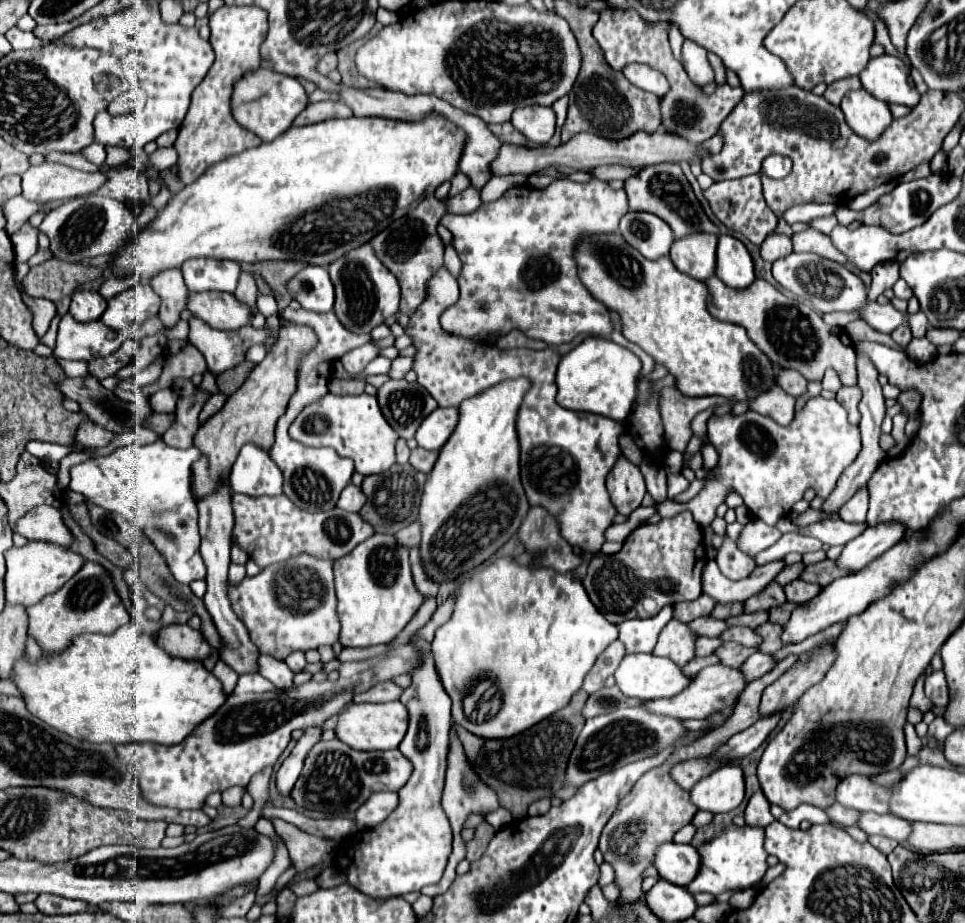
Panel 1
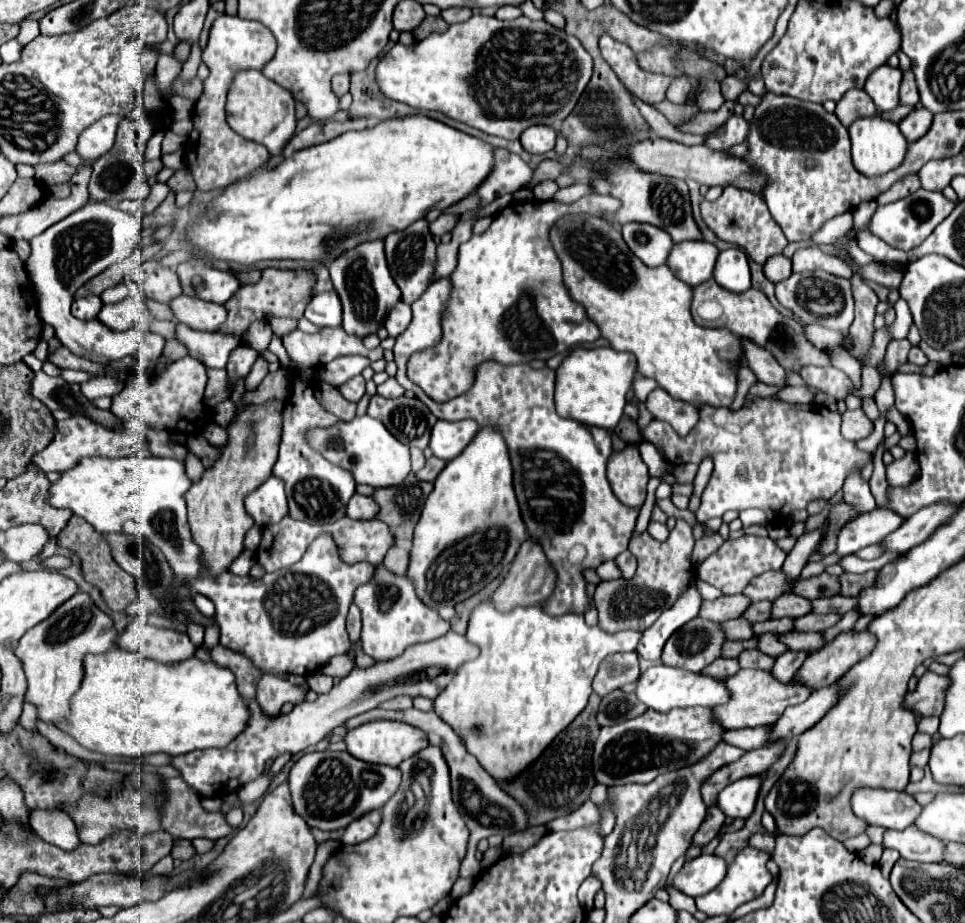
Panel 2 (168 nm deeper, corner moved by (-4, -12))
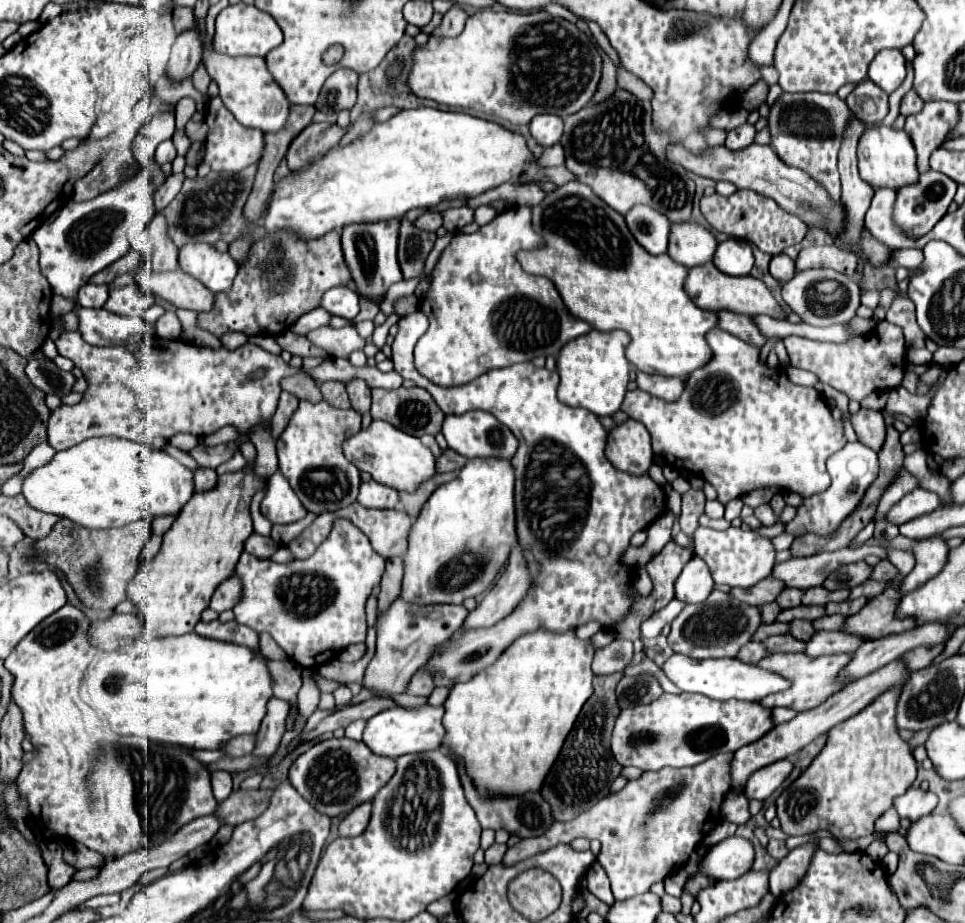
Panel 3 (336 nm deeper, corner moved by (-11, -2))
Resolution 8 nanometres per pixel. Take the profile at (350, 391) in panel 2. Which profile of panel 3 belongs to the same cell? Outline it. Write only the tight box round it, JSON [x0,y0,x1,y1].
[346,380,370,414]

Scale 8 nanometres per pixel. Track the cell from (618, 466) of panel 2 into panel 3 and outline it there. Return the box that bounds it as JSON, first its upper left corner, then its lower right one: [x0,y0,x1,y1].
[606,418,652,474]

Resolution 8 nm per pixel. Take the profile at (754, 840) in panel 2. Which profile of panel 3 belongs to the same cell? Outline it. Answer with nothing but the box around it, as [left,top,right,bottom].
[768,838,788,860]

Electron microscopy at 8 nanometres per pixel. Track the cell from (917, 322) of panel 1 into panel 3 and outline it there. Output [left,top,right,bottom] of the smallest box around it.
[908,348,932,366]

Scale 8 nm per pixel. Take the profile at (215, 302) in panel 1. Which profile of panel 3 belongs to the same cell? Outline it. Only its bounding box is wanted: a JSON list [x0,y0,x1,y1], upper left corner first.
[134,266,214,312]

